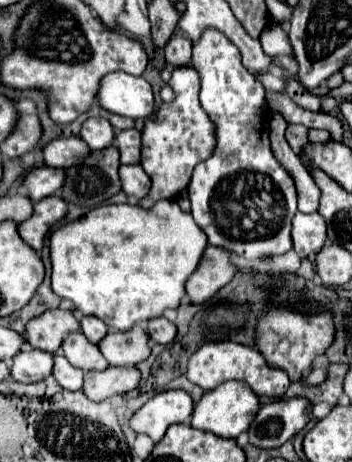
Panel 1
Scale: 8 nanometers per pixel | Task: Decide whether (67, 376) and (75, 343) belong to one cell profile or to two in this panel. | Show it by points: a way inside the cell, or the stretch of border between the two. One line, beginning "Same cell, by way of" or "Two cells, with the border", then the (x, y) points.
Two cells, with the border (64, 356), (68, 359), (68, 362), (72, 364), (72, 366), (75, 366), (76, 368), (81, 368), (83, 371), (85, 371)

